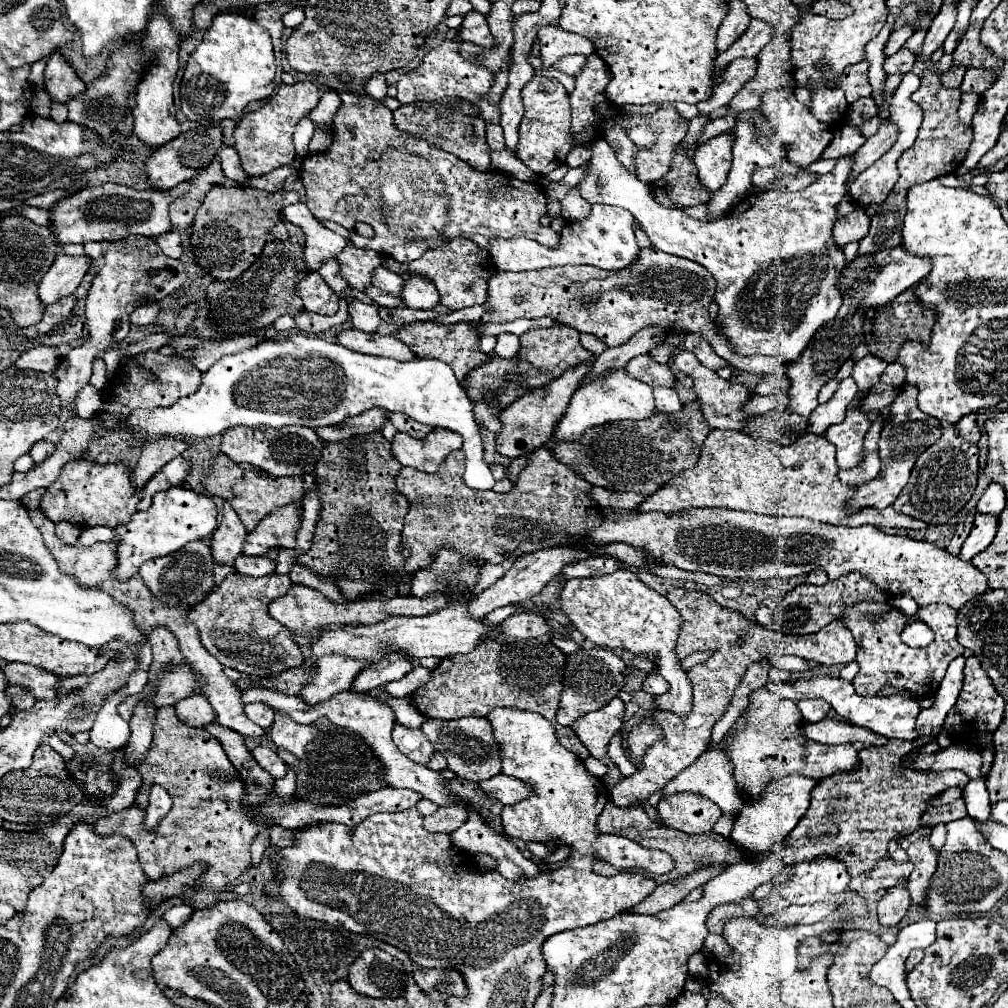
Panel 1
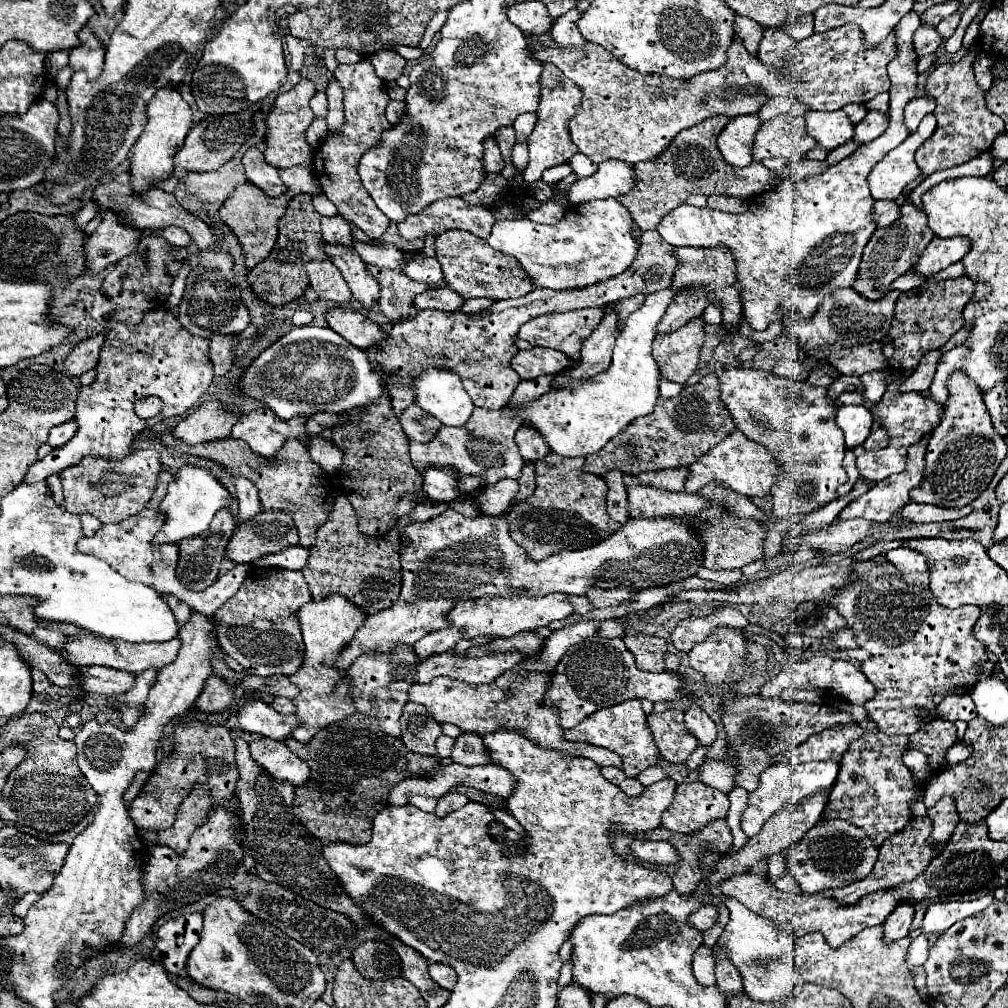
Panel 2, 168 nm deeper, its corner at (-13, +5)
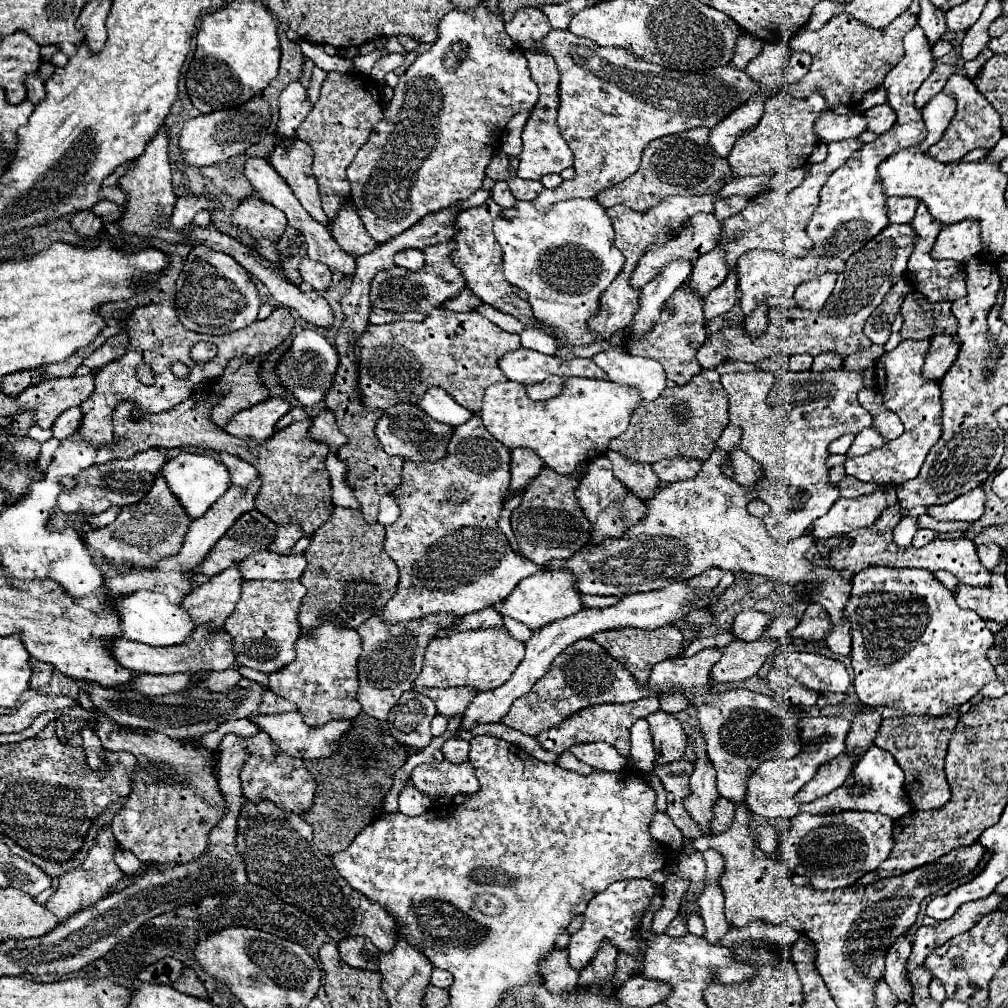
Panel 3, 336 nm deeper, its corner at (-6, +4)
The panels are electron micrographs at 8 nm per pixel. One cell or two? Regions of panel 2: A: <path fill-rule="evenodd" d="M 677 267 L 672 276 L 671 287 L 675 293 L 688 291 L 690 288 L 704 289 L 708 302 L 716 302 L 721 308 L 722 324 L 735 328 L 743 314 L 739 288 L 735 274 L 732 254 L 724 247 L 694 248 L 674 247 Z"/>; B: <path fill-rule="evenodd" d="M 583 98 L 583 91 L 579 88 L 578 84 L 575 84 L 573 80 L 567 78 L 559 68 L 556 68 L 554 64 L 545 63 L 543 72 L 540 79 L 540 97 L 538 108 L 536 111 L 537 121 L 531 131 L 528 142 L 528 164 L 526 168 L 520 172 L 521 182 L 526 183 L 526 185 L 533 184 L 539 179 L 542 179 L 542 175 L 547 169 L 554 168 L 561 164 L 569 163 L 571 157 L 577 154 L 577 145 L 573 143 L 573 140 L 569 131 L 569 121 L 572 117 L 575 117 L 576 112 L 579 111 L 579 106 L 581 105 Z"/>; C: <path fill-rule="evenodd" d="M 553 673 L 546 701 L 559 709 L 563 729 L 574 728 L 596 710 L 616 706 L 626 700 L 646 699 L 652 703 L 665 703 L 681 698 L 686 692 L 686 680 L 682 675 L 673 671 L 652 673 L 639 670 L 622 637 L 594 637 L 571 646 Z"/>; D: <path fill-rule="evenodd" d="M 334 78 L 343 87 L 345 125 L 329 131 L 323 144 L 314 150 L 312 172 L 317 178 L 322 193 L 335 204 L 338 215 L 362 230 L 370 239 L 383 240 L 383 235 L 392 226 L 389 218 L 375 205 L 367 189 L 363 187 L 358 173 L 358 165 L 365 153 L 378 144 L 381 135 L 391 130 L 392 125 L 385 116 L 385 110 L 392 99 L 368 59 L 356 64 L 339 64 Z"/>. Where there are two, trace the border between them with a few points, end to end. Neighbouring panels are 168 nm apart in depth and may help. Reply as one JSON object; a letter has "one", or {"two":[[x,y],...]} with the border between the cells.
{"A":"one","B":"one","C":"one","D":"one"}

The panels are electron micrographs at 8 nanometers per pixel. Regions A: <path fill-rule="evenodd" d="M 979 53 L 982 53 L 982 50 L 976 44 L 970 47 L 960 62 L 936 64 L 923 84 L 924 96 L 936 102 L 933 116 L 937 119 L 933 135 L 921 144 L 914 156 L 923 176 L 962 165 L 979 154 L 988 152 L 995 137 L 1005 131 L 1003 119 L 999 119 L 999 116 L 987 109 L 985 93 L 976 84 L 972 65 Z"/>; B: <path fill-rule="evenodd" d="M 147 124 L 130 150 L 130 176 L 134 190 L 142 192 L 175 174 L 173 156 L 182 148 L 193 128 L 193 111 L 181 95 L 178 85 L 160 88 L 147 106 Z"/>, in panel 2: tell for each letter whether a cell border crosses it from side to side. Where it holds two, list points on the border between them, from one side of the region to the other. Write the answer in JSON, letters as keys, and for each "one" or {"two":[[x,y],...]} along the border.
{"A":"one","B":"one"}

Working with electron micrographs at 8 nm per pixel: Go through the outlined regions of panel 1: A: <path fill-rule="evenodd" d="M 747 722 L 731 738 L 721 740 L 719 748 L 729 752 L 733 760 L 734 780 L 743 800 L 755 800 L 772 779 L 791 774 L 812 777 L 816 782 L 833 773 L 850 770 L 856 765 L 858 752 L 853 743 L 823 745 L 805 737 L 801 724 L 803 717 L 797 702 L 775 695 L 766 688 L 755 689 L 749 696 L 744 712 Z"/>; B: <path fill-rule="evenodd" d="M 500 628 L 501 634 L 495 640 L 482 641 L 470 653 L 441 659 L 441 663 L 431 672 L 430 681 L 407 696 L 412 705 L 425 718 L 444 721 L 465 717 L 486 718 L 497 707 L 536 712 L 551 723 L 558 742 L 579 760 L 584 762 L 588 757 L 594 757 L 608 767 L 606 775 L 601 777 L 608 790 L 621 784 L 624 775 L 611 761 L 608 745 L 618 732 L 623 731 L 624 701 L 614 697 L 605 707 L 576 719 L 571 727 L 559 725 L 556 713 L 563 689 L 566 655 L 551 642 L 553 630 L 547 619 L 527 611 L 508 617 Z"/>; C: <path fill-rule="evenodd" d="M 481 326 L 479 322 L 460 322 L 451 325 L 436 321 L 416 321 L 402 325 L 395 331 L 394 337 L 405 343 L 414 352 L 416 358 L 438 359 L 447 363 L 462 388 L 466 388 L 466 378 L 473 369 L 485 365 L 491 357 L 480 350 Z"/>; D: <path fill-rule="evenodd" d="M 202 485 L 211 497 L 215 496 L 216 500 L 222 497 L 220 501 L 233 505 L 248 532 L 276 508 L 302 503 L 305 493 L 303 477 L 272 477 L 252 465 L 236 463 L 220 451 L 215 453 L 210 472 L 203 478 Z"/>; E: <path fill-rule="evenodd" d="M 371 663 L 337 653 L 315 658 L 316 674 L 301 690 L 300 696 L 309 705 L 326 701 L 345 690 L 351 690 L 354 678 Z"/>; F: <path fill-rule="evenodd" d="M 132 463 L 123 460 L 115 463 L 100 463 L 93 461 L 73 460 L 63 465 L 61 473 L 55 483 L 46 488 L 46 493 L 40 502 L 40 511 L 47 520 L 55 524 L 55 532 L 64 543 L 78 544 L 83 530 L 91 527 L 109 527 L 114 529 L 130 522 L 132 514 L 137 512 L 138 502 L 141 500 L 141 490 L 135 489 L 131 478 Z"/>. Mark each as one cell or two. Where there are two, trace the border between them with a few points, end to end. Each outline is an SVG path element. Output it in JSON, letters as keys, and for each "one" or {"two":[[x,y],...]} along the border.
{"A":"one","B":{"two":[[571,727],[571,731],[591,756]]},"C":"one","D":"one","E":"one","F":{"two":[[55,524],[61,521],[69,521],[82,530]]}}

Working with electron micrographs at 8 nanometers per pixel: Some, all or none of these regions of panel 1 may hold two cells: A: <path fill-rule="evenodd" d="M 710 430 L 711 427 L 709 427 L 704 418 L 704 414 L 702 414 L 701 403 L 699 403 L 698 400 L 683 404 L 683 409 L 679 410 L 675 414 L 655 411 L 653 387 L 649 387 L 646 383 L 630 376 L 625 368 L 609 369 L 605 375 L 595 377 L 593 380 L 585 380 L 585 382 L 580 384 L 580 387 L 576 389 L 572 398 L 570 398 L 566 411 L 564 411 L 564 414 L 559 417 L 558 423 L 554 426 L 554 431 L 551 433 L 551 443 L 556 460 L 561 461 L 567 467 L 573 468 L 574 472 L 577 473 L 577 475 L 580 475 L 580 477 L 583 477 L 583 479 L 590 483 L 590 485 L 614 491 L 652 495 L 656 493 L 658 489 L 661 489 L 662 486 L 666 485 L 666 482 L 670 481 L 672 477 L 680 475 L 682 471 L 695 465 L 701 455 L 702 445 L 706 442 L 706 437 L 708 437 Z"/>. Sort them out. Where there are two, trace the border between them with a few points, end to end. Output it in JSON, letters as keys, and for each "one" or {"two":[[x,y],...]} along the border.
{"A":{"two":[[655,411],[640,420],[613,420],[590,427],[580,440],[552,444]]}}

